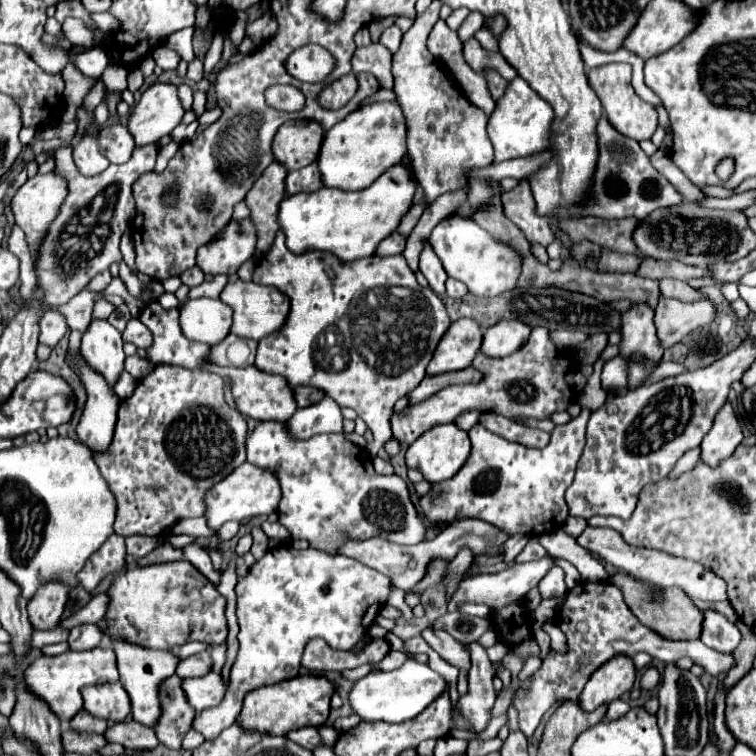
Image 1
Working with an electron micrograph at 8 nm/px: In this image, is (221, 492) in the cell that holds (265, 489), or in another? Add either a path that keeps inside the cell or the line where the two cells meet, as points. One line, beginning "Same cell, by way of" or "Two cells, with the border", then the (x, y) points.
Same cell, by way of (244, 495)

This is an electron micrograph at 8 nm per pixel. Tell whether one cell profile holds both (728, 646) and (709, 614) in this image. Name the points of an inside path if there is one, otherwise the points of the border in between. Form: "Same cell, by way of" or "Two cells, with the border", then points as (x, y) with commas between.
Same cell, by way of (725, 627)

